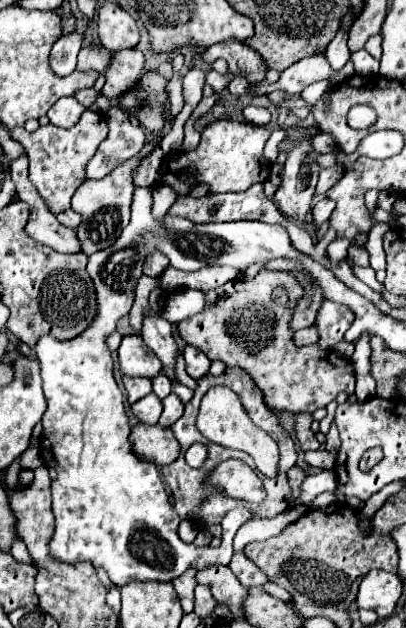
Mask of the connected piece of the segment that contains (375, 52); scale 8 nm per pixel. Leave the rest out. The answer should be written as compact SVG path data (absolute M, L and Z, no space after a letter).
M378 33L378 35L374 35L374 37L370 37L370 39L366 41L364 49L366 49L374 59L380 59L380 57L382 57L382 47L380 47L380 43L382 43L382 35Z

